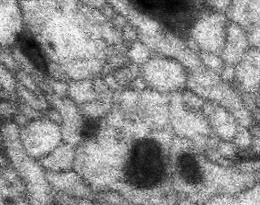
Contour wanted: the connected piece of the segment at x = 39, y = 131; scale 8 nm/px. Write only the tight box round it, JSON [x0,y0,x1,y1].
[19,118,63,162]

